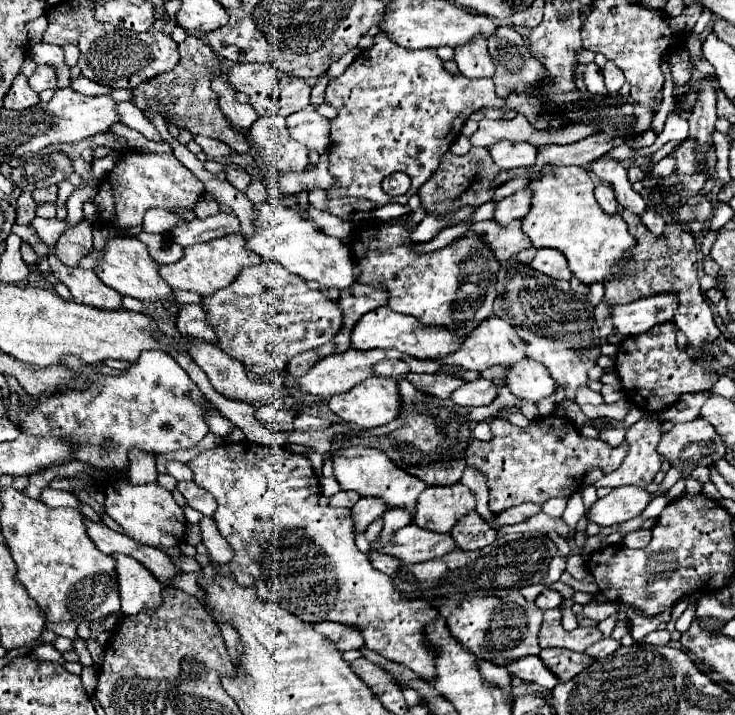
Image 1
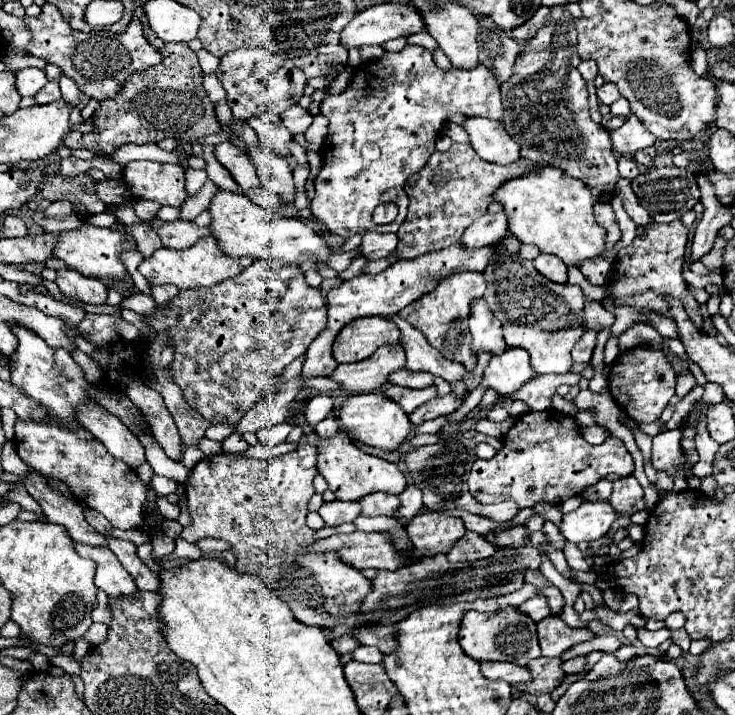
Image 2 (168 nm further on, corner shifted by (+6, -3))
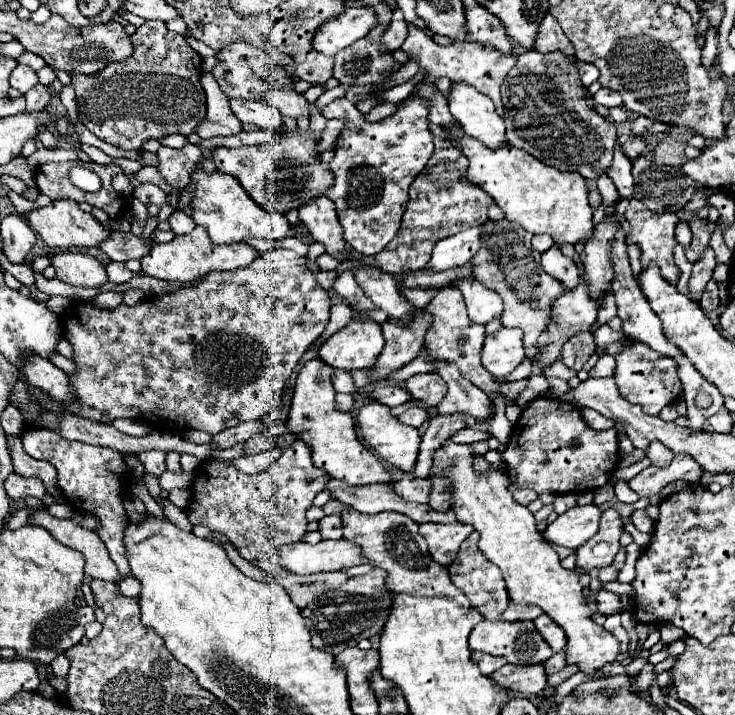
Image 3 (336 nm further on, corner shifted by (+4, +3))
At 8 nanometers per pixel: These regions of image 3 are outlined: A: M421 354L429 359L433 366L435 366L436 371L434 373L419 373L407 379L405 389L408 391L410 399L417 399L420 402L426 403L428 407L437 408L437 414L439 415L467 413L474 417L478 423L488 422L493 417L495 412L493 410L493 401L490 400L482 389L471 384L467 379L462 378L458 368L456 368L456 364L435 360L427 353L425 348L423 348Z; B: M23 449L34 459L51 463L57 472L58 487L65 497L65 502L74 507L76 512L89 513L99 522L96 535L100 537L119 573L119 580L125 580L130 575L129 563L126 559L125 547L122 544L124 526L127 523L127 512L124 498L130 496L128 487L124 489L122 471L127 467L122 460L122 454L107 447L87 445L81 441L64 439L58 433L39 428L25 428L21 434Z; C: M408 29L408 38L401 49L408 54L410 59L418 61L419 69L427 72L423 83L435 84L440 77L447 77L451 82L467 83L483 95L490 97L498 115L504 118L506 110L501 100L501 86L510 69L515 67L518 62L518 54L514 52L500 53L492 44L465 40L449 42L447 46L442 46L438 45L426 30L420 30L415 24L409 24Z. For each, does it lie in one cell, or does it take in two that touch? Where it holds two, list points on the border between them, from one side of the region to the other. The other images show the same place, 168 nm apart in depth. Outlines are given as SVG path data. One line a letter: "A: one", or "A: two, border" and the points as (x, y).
A: two, border (437, 371), (437, 374), (445, 382), (446, 386), (446, 393), (437, 407)
B: one
C: one

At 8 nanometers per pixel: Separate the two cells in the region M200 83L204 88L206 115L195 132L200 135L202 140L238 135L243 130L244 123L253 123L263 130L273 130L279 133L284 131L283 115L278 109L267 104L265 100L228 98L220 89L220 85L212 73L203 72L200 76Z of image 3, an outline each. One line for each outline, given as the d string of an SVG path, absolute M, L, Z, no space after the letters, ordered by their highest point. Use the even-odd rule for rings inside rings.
M203 72L200 83L204 88L206 115L195 132L202 140L238 135L243 130L243 123L232 113L229 98L214 75Z
M229 98L232 113L241 123L253 123L263 130L284 131L283 115L265 100Z

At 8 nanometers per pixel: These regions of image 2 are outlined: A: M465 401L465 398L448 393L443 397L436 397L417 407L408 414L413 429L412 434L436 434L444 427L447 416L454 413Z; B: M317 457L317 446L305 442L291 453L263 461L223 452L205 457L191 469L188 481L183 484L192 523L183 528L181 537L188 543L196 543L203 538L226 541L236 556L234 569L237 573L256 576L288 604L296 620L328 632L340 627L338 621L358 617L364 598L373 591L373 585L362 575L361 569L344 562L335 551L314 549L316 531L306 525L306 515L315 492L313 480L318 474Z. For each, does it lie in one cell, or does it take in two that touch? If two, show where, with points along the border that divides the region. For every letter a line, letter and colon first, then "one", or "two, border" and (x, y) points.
A: two, border (446, 416), (429, 418), (416, 425), (412, 425)
B: one

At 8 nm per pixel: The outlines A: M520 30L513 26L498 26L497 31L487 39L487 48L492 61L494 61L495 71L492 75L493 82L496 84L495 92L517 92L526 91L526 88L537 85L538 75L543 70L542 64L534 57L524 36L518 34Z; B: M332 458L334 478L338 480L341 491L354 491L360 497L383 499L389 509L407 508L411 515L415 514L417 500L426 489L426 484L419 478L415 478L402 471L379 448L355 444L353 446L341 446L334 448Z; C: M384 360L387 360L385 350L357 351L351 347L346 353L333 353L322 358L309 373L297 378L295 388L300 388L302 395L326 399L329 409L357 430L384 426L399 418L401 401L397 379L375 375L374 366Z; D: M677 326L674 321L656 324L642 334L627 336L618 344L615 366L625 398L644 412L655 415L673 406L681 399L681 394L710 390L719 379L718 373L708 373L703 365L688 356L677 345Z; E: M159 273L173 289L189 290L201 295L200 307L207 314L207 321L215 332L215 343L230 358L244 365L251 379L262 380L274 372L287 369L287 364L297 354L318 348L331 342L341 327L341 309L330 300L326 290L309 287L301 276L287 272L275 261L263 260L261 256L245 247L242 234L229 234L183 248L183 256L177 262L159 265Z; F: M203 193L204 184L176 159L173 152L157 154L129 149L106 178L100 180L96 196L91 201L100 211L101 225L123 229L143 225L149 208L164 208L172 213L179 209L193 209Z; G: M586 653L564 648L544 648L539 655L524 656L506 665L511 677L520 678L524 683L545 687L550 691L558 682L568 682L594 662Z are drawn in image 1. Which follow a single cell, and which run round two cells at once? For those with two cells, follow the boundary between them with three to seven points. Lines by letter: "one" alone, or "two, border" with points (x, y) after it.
A: one
B: one
C: two, border (374, 375), (364, 379), (347, 391), (329, 396), (326, 399)
D: one
E: two, border (263, 261), (245, 267), (224, 287), (201, 296)
F: one
G: two, border (539, 655), (543, 665), (559, 680)

